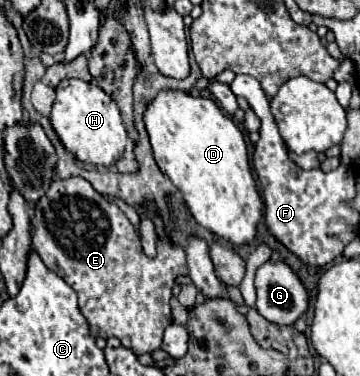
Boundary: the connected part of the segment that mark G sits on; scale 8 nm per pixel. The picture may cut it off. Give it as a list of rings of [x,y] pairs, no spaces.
[[[283,261],[277,263],[263,263],[255,273],[255,289],[257,289],[257,311],[261,317],[265,317],[271,323],[277,325],[293,325],[309,307],[309,297],[303,287],[303,283],[297,279],[297,275],[287,267]]]

